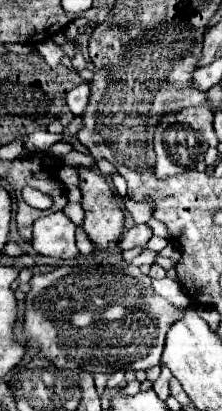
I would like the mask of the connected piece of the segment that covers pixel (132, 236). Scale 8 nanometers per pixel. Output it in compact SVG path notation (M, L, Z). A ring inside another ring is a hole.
M134 225L132 229L124 231L120 247L122 249L132 249L132 247L144 247L152 237L152 229L148 225Z

